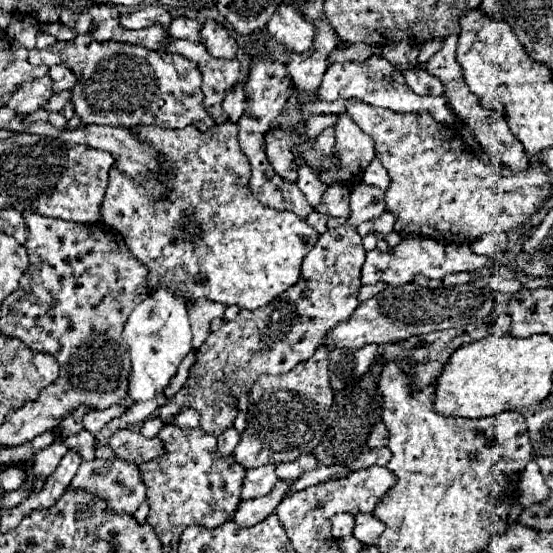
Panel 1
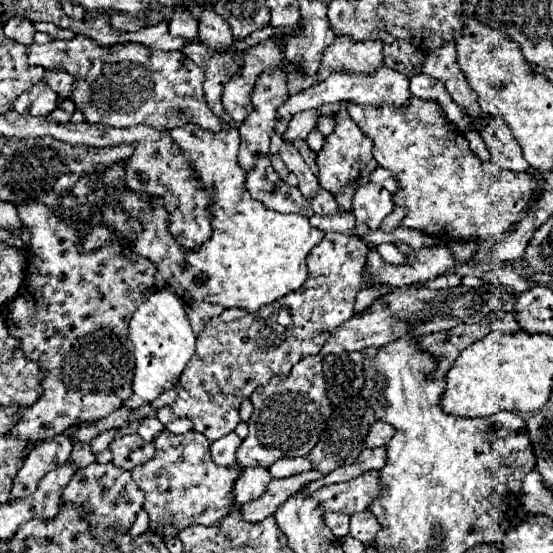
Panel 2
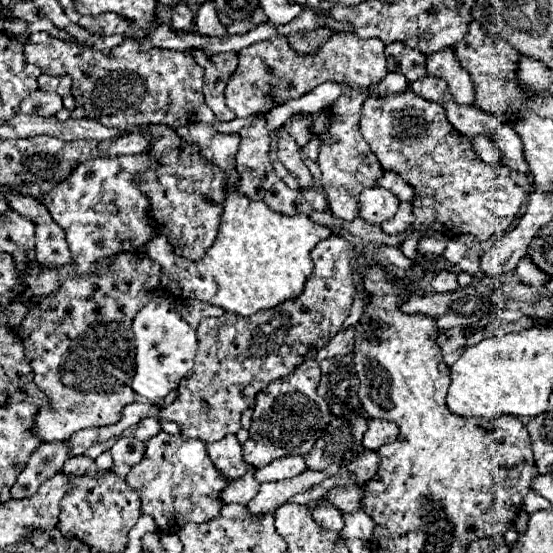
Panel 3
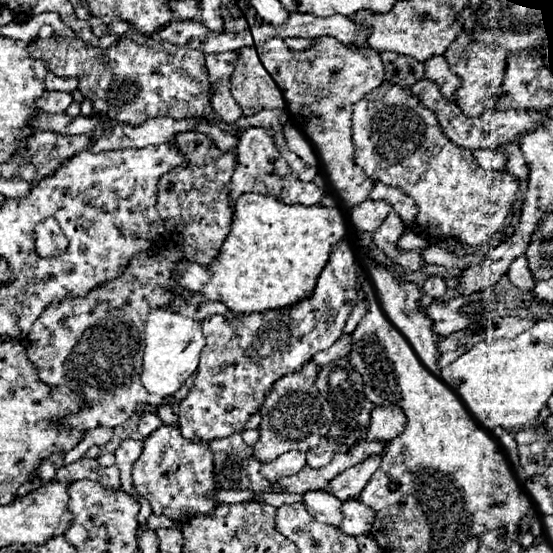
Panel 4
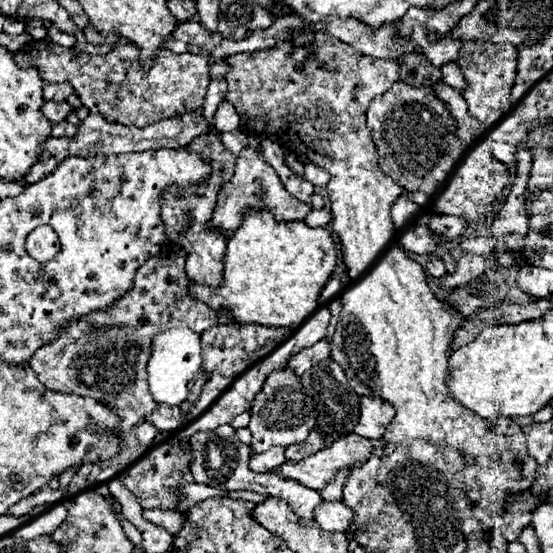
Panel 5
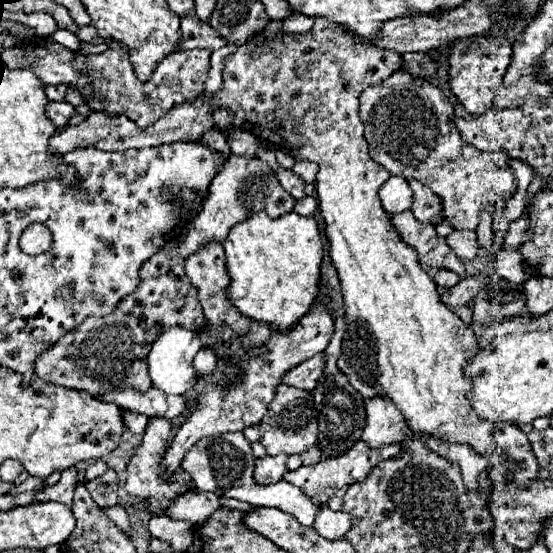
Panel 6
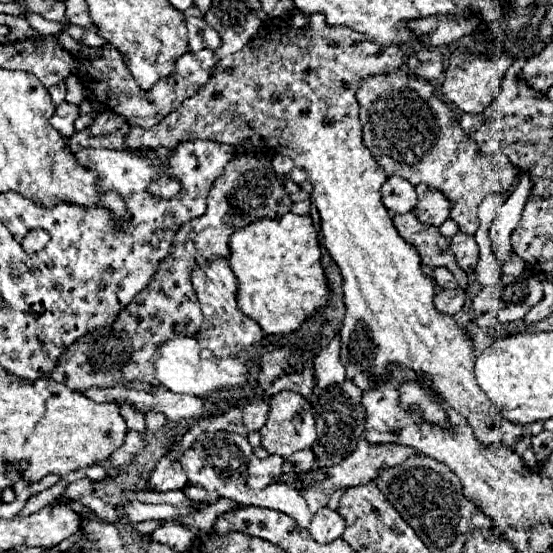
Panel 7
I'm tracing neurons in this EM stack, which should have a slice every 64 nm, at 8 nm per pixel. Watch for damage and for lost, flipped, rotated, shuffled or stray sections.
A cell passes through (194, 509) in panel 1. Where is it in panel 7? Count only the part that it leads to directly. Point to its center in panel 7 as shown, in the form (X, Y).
(156, 423)

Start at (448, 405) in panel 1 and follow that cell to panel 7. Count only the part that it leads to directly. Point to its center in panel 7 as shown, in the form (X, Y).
(532, 376)

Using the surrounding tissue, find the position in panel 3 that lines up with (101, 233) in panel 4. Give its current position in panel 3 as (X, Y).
(96, 236)

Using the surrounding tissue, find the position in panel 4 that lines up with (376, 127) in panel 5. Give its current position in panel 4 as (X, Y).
(357, 125)

